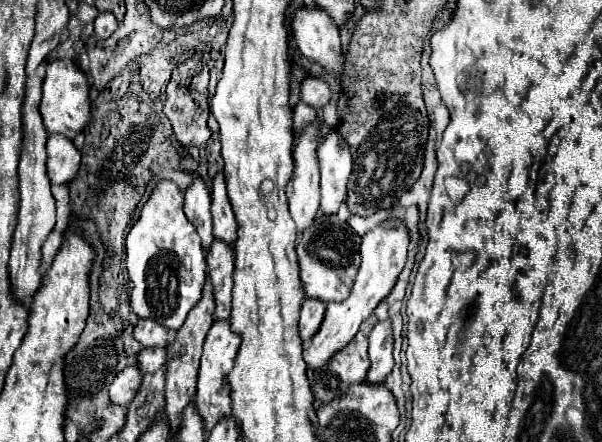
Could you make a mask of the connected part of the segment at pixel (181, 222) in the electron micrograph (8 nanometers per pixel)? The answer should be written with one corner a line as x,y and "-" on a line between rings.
160,182
142,206
140,220
126,238
128,276
134,284
130,292
132,312
146,320
156,320
168,330
178,330
188,312
202,298
206,282
206,260
196,228
182,212
184,196
174,182

